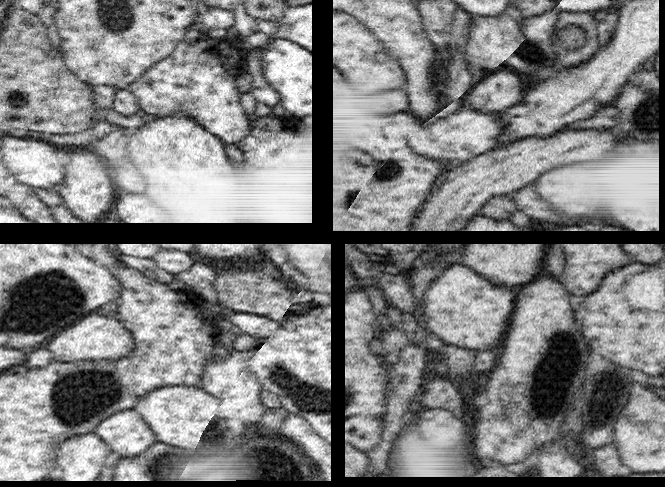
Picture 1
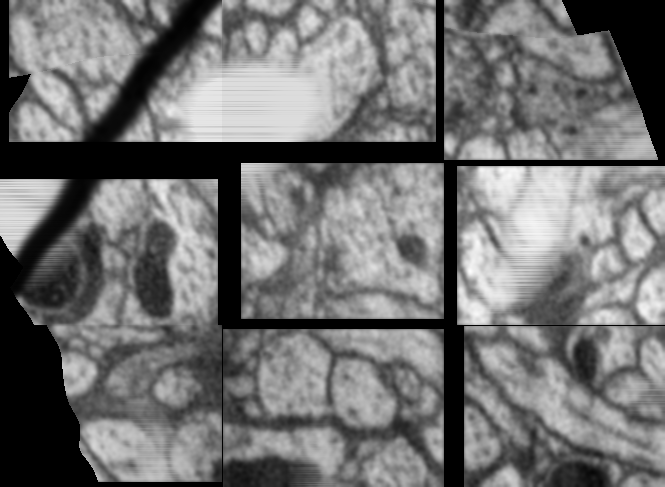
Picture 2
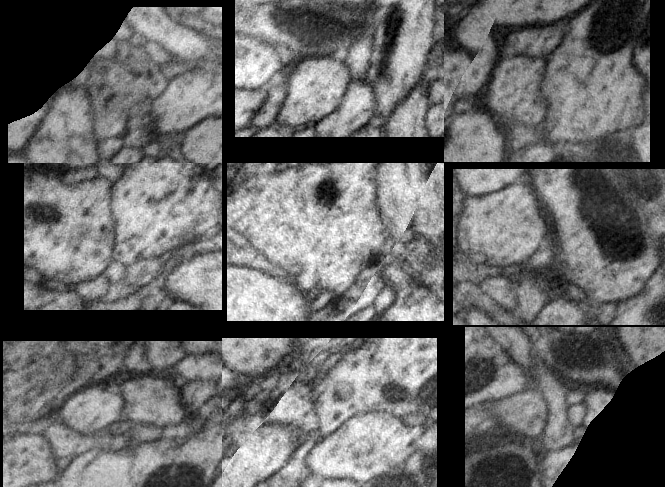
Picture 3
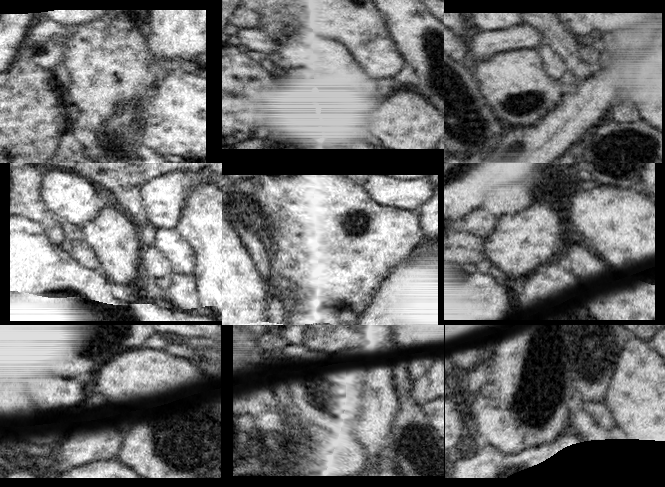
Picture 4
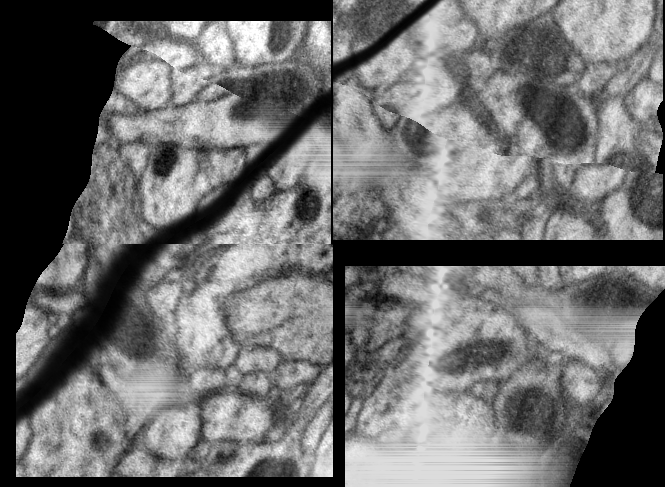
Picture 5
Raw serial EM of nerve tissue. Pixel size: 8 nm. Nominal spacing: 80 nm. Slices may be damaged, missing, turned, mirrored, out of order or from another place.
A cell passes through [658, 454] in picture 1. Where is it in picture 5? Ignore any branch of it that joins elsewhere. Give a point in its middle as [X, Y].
[609, 17]

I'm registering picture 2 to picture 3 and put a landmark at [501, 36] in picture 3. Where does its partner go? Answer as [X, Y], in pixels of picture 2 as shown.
[473, 475]

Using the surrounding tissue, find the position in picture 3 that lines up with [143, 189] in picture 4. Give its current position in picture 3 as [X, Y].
[142, 351]

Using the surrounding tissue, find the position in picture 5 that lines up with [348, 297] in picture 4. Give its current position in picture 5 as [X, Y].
[364, 220]

